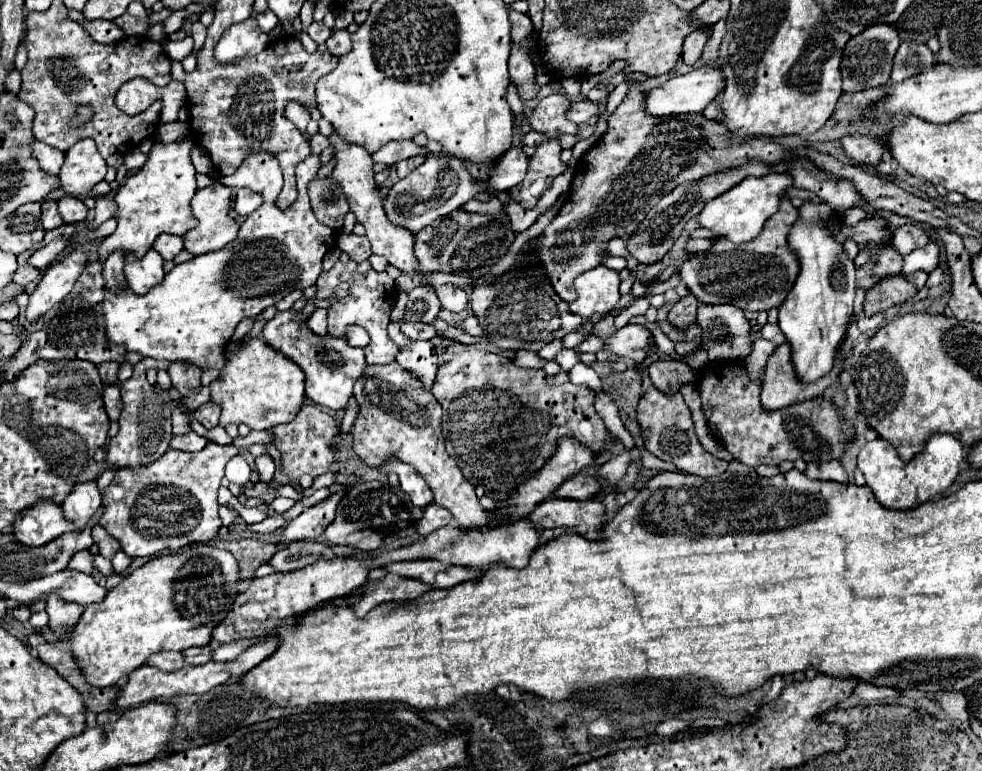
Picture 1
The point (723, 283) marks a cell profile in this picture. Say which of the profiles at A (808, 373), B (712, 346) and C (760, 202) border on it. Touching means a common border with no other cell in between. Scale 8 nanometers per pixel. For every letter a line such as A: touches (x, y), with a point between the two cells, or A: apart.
A: touches (796, 256)
B: touches (723, 303)
C: touches (760, 231)

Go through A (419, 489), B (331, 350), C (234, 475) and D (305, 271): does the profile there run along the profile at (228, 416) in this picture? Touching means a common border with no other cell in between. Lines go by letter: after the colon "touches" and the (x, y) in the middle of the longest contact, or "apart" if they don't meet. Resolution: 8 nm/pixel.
A: apart
B: touches (290, 360)
C: apart
D: touches (225, 357)

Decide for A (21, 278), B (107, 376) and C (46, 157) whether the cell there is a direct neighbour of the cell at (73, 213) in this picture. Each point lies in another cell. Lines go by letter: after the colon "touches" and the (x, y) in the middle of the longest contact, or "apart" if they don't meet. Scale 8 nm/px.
A: apart
B: apart
C: apart

